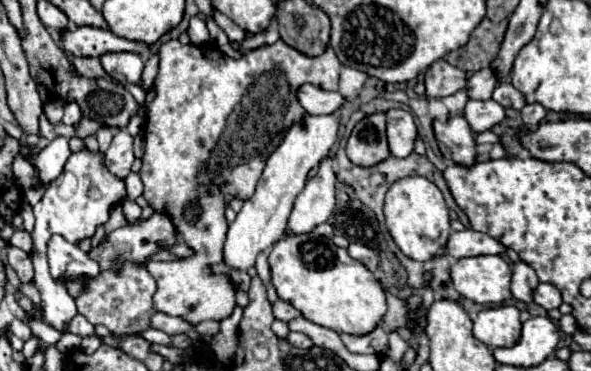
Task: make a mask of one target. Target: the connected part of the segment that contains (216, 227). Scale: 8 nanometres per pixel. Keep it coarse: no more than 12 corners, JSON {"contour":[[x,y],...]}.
{"contour":[[332,47],[158,51],[140,179],[194,255],[146,263],[154,309],[236,307],[226,207],[338,89]]}

